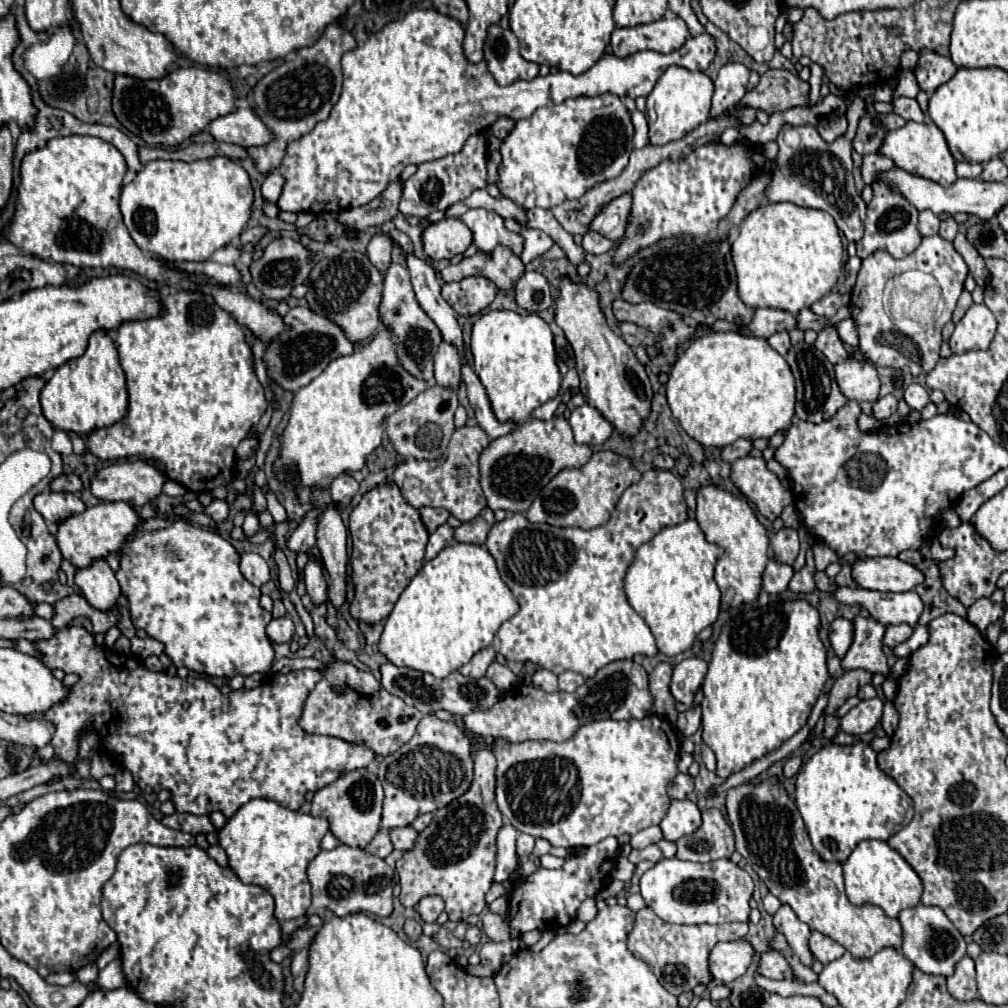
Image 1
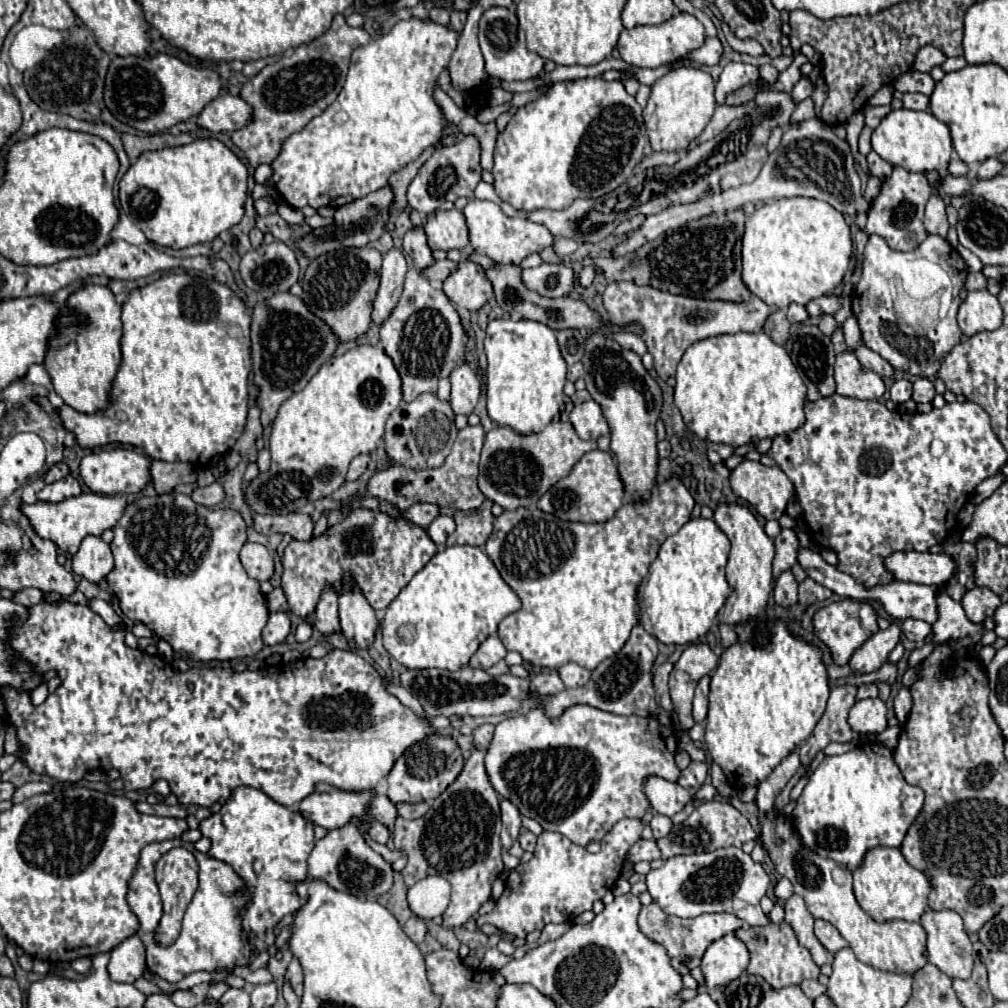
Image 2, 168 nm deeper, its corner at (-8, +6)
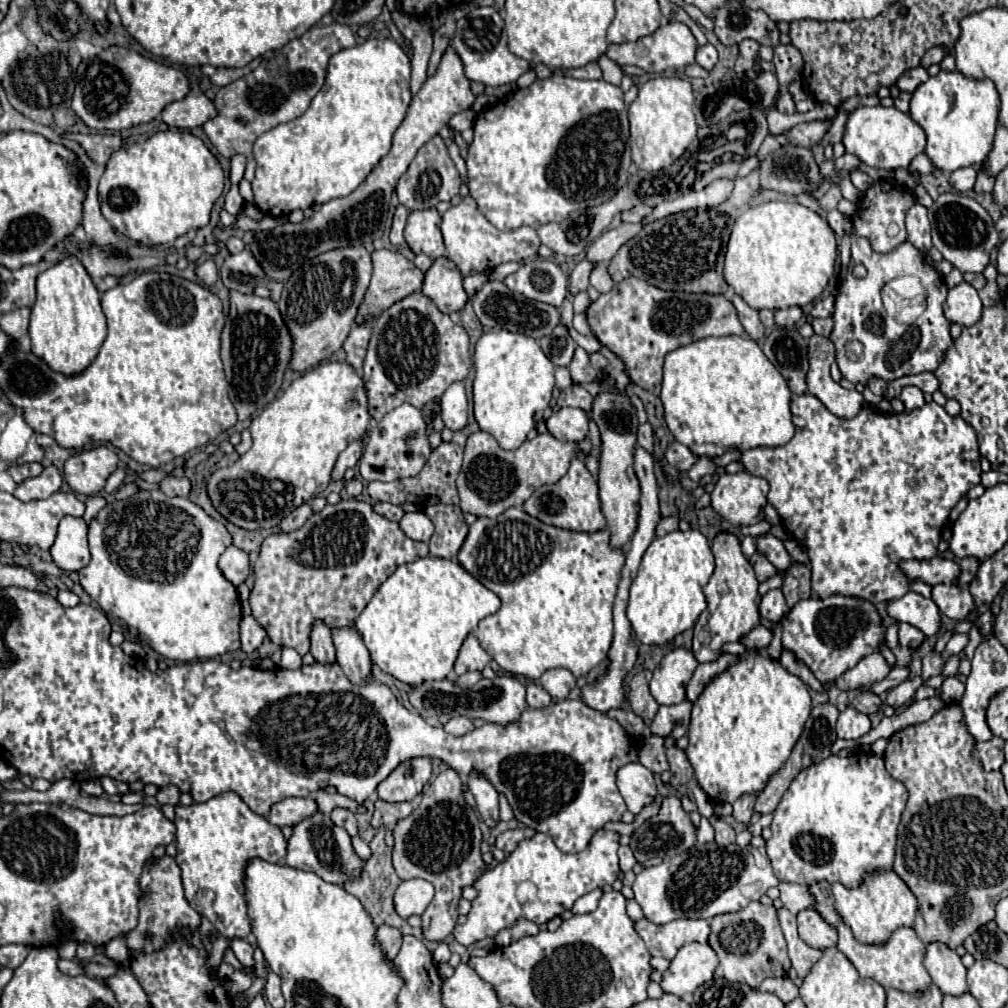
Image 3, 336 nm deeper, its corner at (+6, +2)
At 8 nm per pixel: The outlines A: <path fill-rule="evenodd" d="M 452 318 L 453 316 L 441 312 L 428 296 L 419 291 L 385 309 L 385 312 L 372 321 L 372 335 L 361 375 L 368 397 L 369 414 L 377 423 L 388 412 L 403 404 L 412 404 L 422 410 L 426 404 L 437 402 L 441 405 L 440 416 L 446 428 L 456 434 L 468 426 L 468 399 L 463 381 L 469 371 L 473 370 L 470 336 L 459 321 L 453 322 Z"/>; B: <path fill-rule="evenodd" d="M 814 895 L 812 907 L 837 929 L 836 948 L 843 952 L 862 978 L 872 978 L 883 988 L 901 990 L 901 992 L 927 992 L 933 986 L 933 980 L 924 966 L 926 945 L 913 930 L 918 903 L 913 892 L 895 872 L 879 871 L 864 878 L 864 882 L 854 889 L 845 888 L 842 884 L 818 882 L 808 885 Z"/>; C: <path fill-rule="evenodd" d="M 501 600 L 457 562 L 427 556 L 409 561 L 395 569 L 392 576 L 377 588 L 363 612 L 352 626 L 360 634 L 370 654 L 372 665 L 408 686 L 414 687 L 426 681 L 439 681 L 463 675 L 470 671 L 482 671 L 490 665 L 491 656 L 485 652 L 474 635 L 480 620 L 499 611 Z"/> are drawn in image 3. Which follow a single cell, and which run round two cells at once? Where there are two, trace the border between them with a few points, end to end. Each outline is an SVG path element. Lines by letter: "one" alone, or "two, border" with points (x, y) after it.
A: two, border (462, 381), (454, 381), (440, 396), (440, 403)
B: two, border (831, 883), (834, 910), (862, 943), (882, 944), (899, 927), (912, 927)
C: two, border (472, 632), (462, 641), (458, 649), (453, 664), (454, 674)

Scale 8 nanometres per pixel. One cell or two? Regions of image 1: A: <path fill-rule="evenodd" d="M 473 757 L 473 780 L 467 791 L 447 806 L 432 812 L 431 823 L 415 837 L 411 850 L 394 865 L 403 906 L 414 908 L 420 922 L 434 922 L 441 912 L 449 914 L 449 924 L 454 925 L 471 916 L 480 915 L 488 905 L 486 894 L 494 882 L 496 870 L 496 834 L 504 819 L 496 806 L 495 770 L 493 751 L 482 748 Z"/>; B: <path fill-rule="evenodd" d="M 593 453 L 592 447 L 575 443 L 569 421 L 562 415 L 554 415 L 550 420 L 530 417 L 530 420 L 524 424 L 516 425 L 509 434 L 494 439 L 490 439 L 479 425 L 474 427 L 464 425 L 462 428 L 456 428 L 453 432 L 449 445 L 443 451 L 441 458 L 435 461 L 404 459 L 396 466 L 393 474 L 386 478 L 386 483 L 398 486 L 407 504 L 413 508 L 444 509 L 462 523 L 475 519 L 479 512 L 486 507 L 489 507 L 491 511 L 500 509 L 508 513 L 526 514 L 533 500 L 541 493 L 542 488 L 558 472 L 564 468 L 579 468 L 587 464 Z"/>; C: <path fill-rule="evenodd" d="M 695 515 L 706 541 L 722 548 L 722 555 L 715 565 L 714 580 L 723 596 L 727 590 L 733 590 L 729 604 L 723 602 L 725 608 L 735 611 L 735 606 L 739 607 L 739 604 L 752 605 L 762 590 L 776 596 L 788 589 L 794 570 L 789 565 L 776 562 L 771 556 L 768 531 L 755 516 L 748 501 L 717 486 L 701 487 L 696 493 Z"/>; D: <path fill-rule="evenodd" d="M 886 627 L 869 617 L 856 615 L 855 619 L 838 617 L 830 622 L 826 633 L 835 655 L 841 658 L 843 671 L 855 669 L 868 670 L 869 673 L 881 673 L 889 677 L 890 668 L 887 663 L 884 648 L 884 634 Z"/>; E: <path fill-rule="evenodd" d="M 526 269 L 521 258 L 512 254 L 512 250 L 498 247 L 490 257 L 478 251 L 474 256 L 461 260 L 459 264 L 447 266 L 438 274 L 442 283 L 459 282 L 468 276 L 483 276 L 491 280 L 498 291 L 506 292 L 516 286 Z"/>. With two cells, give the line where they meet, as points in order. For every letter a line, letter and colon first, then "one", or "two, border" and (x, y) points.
A: two, border (414, 907), (415, 903), (424, 894), (430, 893), (437, 894), (443, 900), (444, 910)
B: two, border (490, 439), (478, 456), (478, 482), (488, 506)
C: two, border (771, 556), (762, 573), (762, 589)
D: two, border (852, 619), (853, 637), (842, 659)
E: one

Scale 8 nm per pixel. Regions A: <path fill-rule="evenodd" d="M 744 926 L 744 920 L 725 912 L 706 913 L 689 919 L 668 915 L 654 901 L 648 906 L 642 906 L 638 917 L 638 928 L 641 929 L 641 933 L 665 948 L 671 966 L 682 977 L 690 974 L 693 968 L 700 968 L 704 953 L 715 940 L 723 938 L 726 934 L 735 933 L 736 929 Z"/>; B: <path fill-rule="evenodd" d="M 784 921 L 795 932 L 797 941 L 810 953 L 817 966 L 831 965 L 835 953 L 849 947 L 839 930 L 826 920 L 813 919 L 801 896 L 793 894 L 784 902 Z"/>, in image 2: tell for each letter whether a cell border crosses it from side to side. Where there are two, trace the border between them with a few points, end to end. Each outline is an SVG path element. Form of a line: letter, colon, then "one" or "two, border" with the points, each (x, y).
A: one
B: two, border (814, 919), (813, 933), (815, 937), (828, 951), (834, 954)

